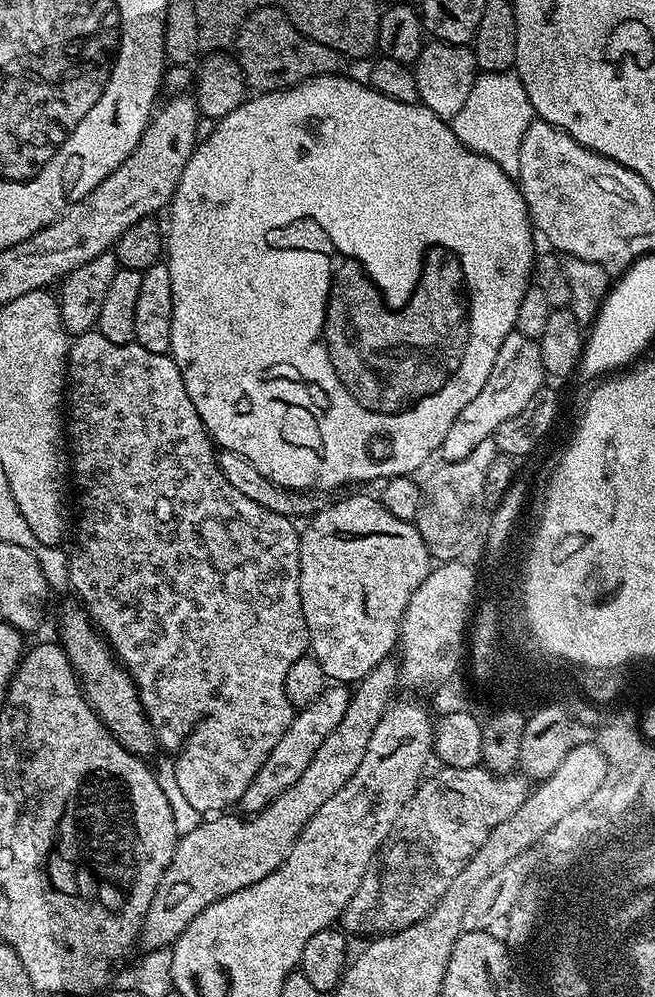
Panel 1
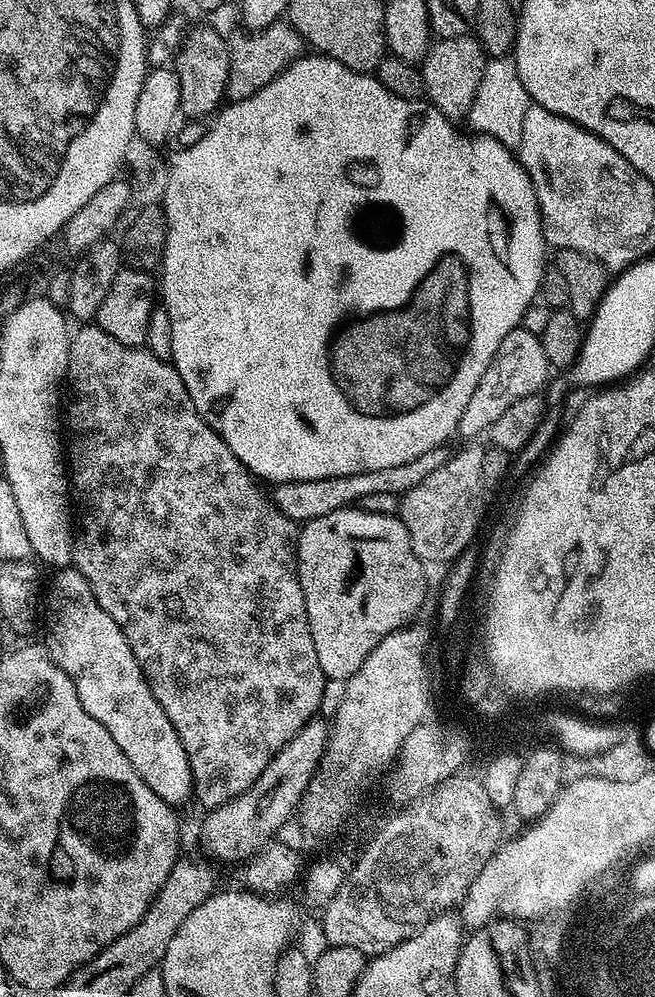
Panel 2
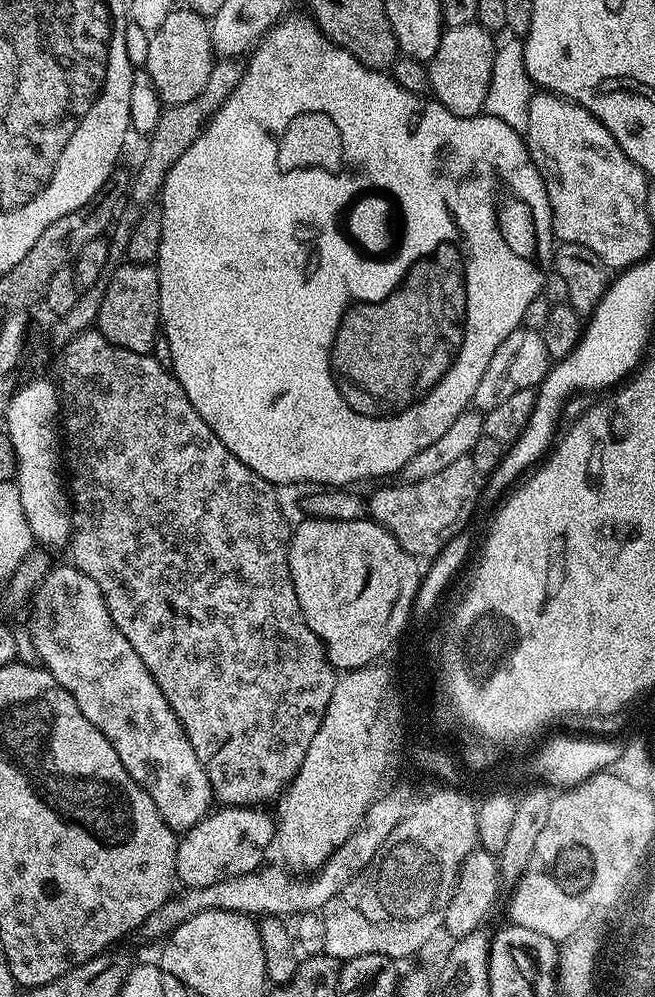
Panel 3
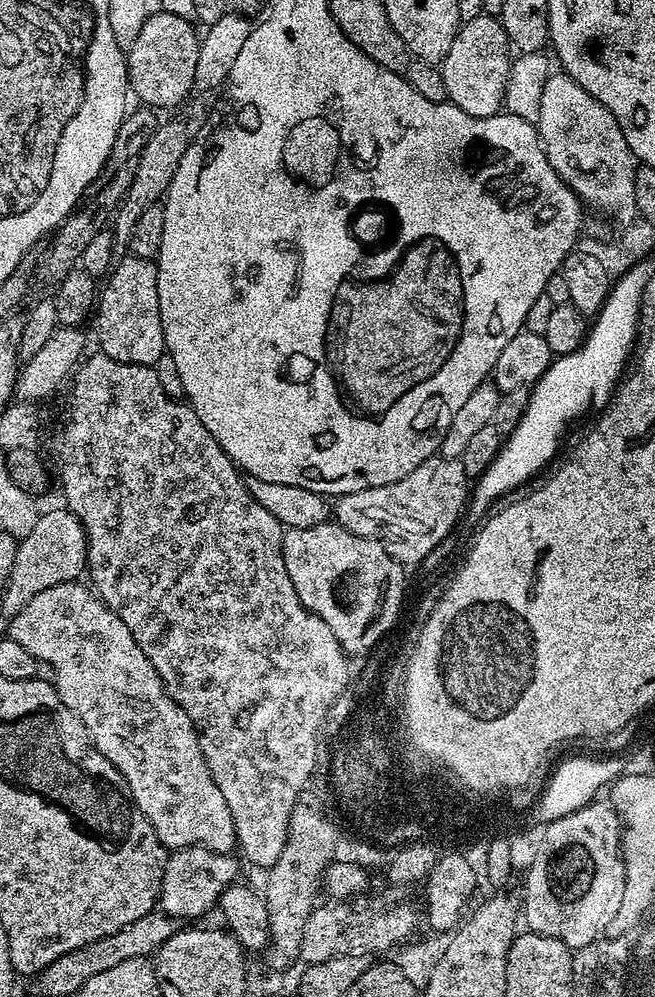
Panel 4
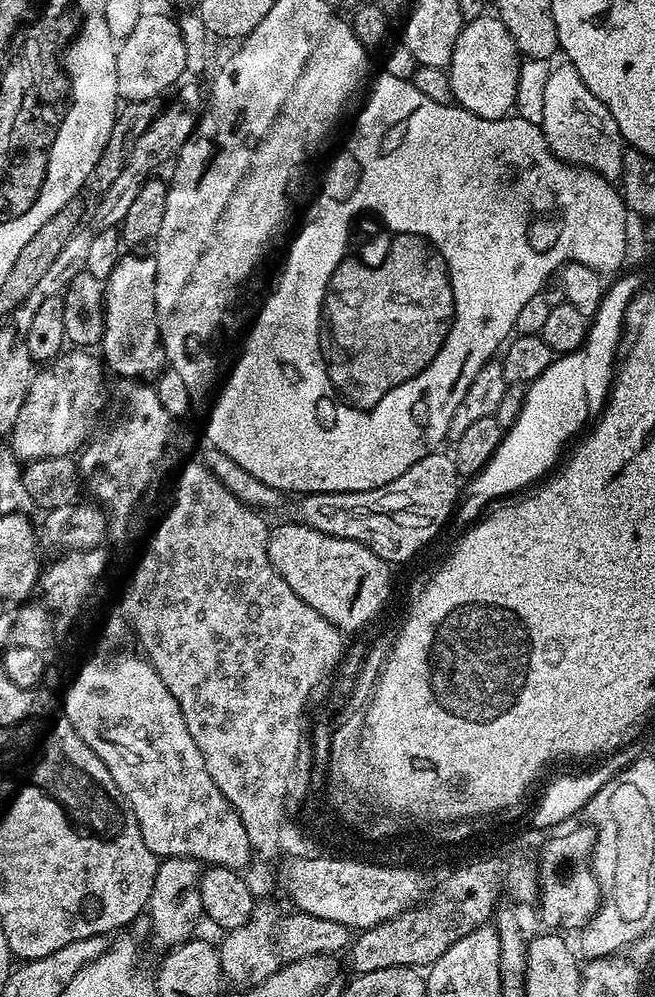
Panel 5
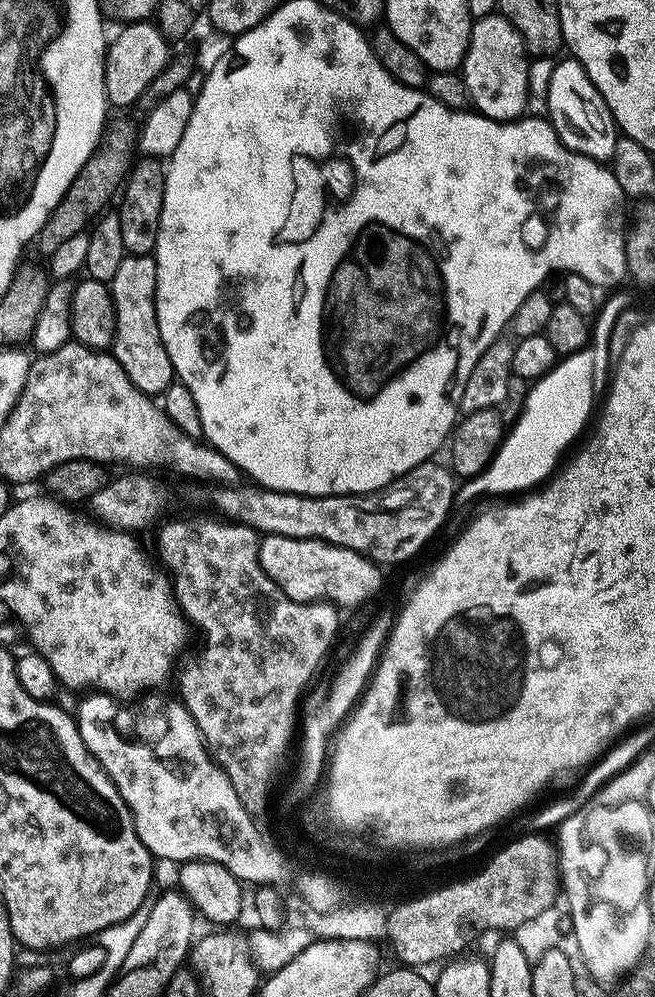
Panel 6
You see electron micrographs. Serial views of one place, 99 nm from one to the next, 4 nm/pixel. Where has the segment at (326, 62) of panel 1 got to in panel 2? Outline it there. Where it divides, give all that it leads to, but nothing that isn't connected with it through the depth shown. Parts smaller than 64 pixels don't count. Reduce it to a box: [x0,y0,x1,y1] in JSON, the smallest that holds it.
[227,22,305,102]

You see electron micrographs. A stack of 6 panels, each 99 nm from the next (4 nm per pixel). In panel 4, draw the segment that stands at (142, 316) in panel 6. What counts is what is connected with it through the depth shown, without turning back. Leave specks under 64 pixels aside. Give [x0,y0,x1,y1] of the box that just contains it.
[94,254,165,366]

